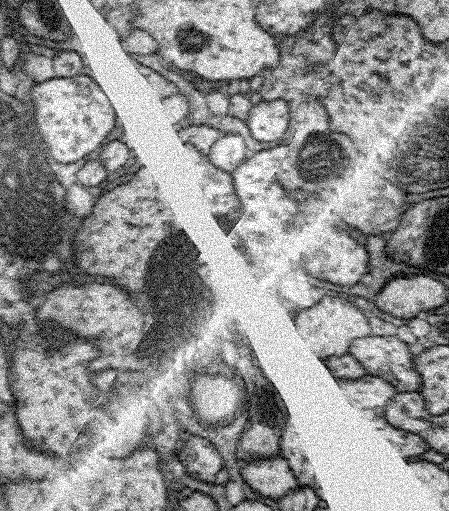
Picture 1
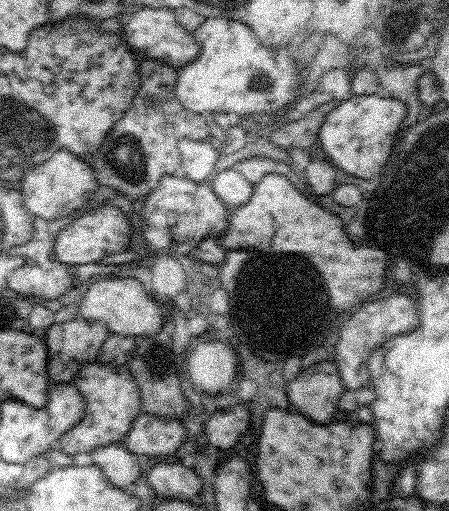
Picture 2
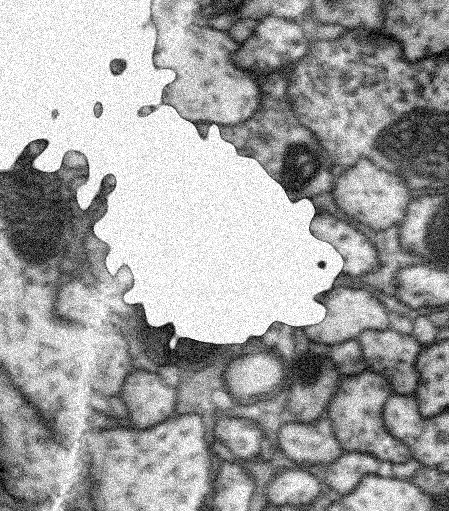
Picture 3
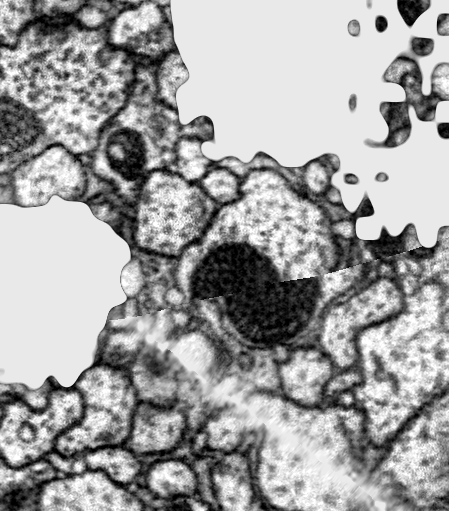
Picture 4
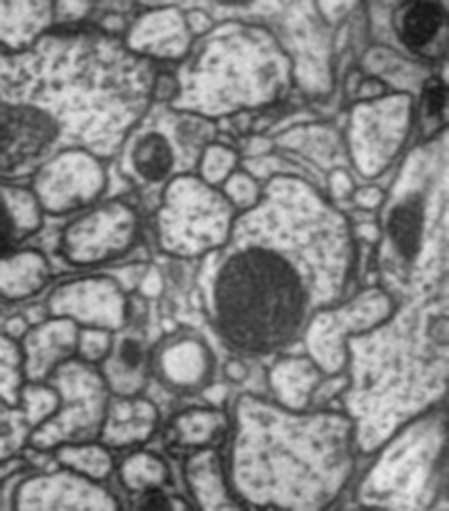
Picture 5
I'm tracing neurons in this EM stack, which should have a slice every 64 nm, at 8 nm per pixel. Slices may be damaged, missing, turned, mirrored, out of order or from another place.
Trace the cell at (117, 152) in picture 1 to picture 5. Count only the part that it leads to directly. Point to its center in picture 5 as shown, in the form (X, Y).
(340, 186)

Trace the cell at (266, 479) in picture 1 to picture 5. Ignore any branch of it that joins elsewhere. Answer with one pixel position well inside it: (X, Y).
(114, 435)

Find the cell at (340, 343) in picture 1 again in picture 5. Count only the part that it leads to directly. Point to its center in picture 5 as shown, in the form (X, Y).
(94, 302)

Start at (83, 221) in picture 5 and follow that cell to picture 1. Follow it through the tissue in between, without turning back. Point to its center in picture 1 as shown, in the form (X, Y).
(324, 252)

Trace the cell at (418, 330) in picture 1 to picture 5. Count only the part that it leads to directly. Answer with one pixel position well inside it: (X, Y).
(16, 327)

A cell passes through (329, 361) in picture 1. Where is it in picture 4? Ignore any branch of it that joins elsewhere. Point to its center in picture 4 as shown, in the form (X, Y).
(121, 348)

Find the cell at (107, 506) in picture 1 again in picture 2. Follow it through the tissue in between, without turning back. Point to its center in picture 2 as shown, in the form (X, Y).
(313, 471)

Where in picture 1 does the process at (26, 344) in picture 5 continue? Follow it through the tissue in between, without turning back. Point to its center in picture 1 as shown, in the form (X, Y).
(388, 358)

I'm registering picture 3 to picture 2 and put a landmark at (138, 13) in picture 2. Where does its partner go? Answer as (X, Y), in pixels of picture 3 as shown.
(290, 23)

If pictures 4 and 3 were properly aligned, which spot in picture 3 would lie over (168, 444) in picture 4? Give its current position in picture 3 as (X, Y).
(301, 451)

